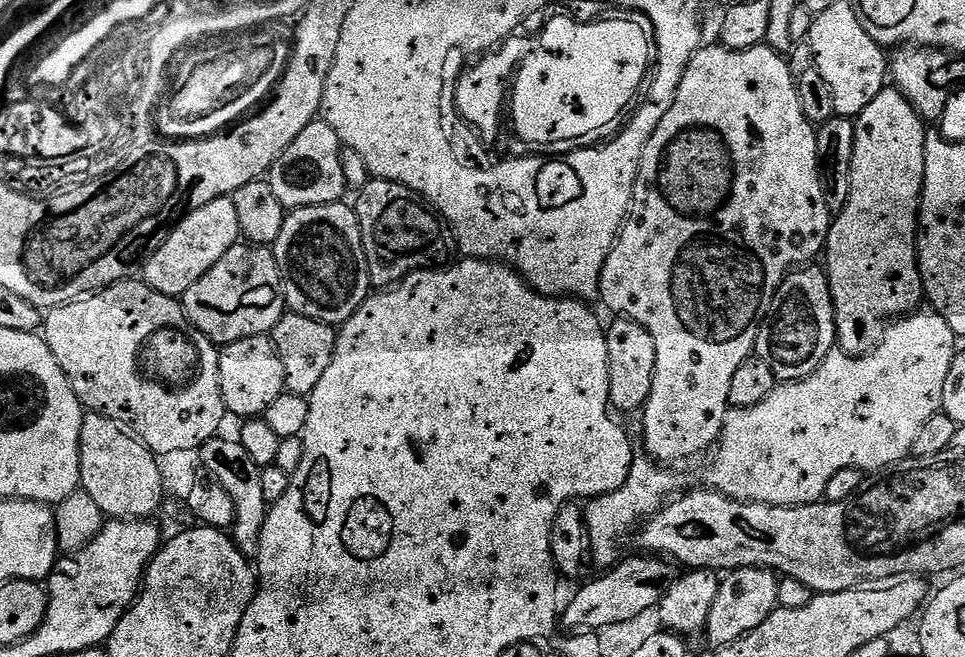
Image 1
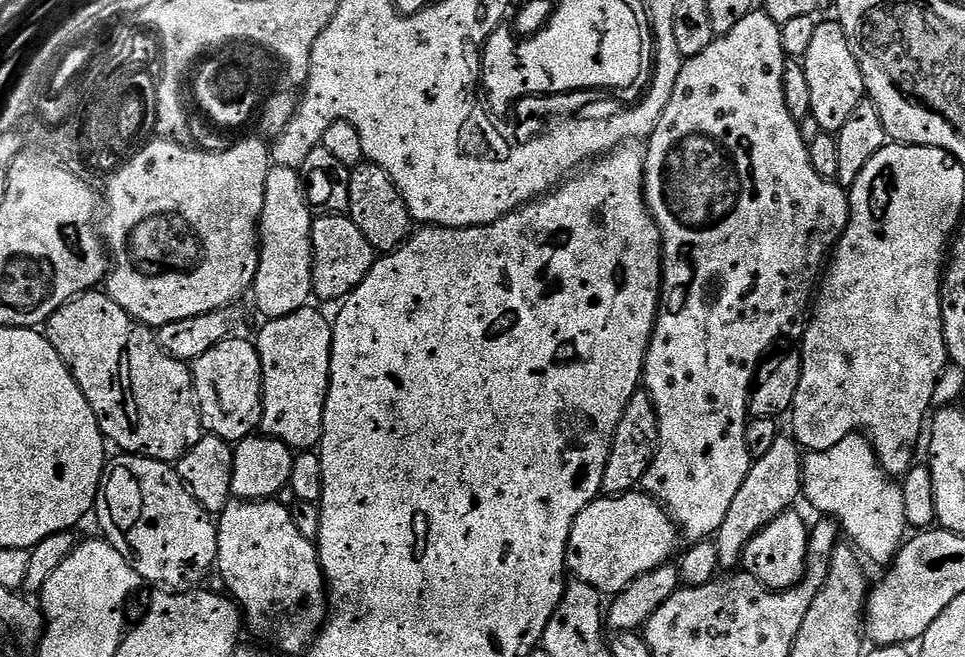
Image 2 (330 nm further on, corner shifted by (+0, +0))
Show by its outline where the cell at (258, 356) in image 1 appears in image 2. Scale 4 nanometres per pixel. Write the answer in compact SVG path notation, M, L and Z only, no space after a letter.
M229 338L218 342L202 358L191 365L196 404L200 407L200 423L209 436L239 442L260 427L264 409L264 375L255 343Z

